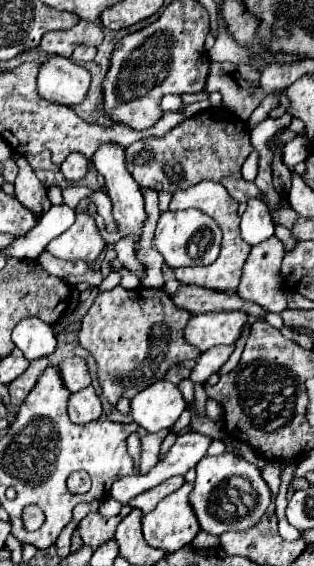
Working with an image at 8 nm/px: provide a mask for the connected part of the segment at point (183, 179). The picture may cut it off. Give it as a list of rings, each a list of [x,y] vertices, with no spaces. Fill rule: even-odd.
[[[210,108],[180,122],[162,138],[148,136],[128,146],[126,166],[142,188],[176,192],[202,180],[212,180],[222,184],[234,200],[246,202],[248,198],[262,198],[256,184],[246,182],[240,172],[252,150],[248,126],[244,126],[244,122],[230,110]]]

